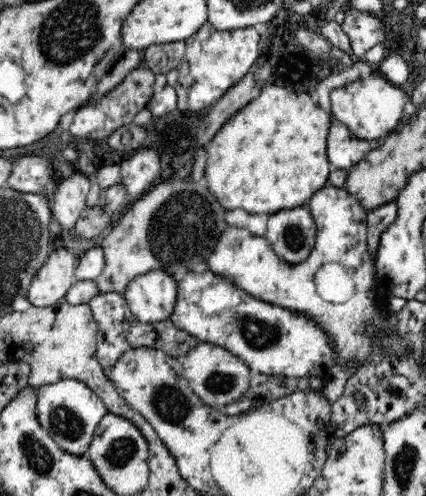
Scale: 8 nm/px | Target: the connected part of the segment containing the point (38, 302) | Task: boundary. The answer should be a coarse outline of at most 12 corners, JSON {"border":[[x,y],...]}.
{"border":[[67,248],[53,250],[26,299],[45,308],[62,301],[76,280]]}

